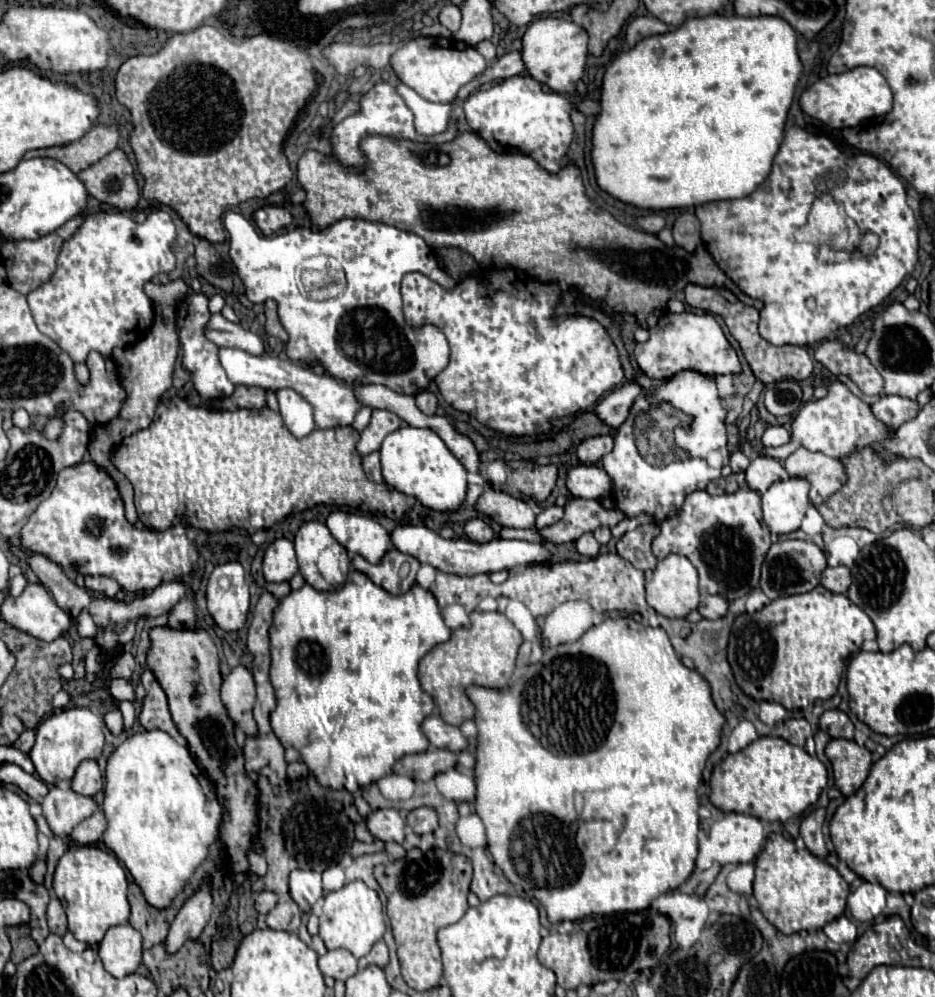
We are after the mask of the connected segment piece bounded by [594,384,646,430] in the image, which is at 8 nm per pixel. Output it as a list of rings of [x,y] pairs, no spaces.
[[[624,384],[620,390],[612,390],[602,402],[596,404],[596,416],[612,430],[616,430],[628,416],[628,410],[636,396],[646,394],[638,384]]]

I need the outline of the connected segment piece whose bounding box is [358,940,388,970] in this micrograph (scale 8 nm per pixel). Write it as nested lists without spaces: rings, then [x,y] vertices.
[[[384,940],[376,942],[376,944],[372,946],[372,950],[358,960],[358,968],[360,968],[360,970],[364,970],[364,968],[370,966],[370,964],[376,964],[376,966],[380,966],[380,968],[384,968],[384,966],[388,964],[388,948],[386,948]]]

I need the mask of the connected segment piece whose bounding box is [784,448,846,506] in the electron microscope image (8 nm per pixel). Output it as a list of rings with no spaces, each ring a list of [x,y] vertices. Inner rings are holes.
[[[798,448],[786,458],[784,466],[790,476],[806,476],[810,480],[810,500],[814,506],[824,504],[846,484],[844,464],[822,452]]]

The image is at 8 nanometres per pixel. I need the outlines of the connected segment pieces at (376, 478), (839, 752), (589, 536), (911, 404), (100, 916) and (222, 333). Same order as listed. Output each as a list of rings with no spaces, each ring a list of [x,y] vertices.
[[[372,452],[372,454],[364,456],[364,458],[362,458],[362,466],[364,466],[366,476],[368,476],[372,482],[380,484],[380,482],[384,480],[384,478],[382,478],[382,472],[380,472],[380,454],[378,454],[378,452]]]
[[[830,740],[826,756],[832,762],[834,784],[844,796],[854,794],[870,774],[872,754],[854,740]]]
[[[586,532],[586,534],[582,534],[582,536],[578,538],[576,548],[578,548],[580,554],[584,554],[584,556],[588,556],[588,558],[594,558],[594,556],[598,556],[598,552],[600,552],[600,542],[594,538],[592,532]]]
[[[882,396],[878,402],[872,404],[874,416],[886,422],[888,426],[900,426],[902,422],[912,420],[918,410],[918,404],[904,396]]]
[[[74,846],[58,860],[54,892],[68,914],[68,930],[88,946],[96,946],[108,928],[126,924],[130,918],[126,872],[112,852],[104,852],[96,846]]]
[[[214,314],[210,322],[206,324],[206,338],[218,346],[234,346],[240,350],[246,350],[250,354],[264,354],[266,342],[258,338],[256,334],[244,330],[242,326],[228,322],[220,314]]]

